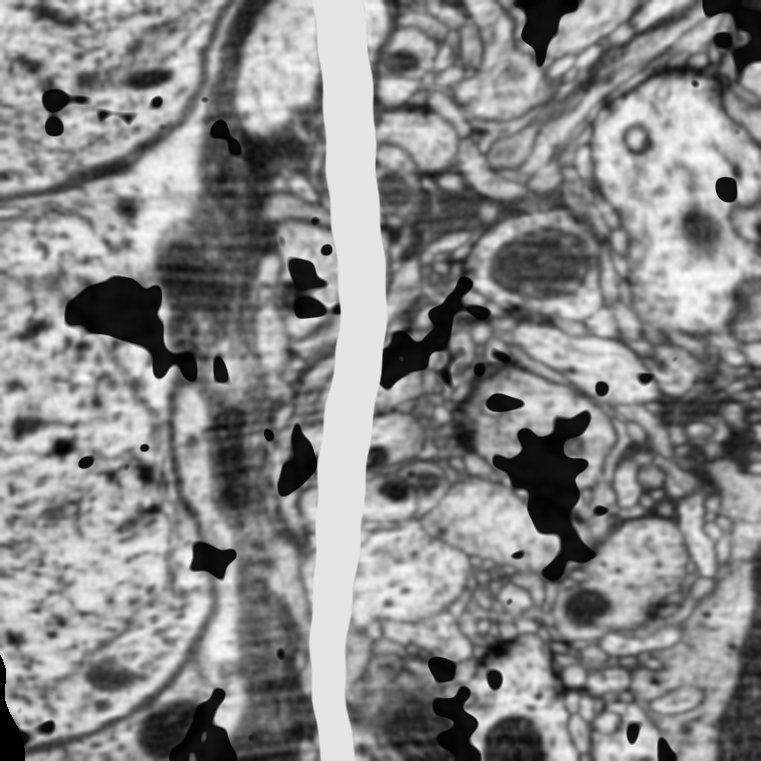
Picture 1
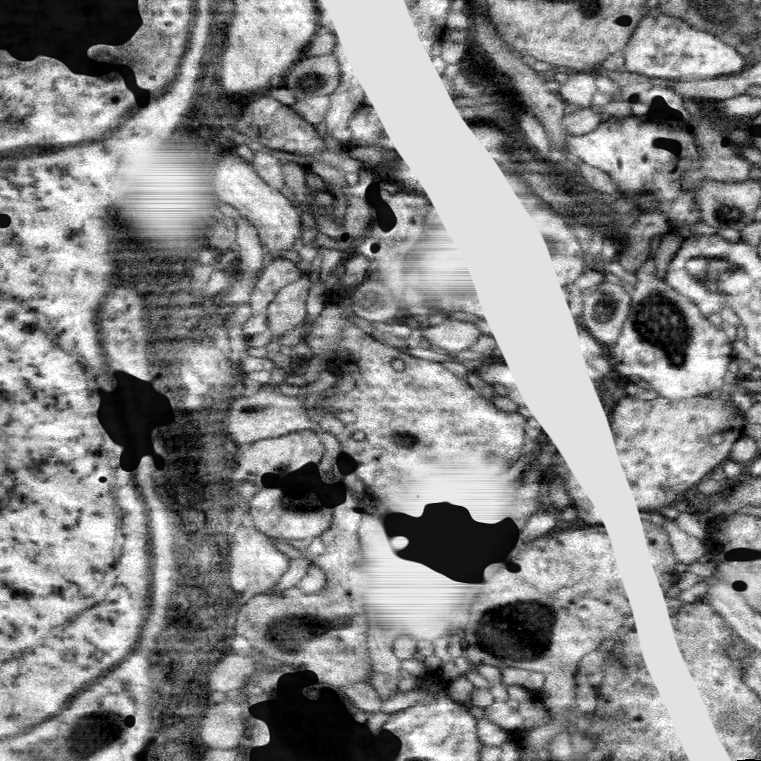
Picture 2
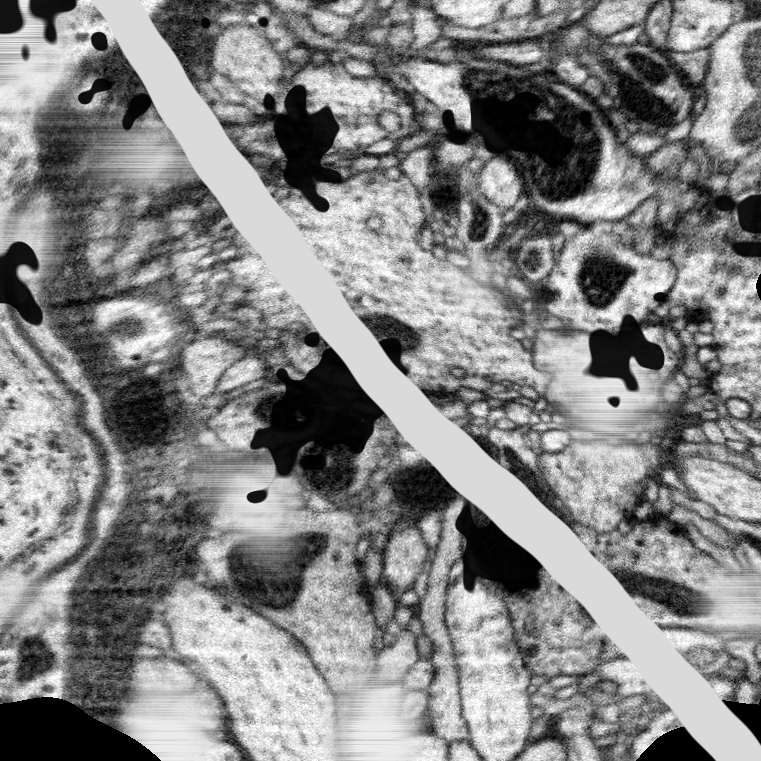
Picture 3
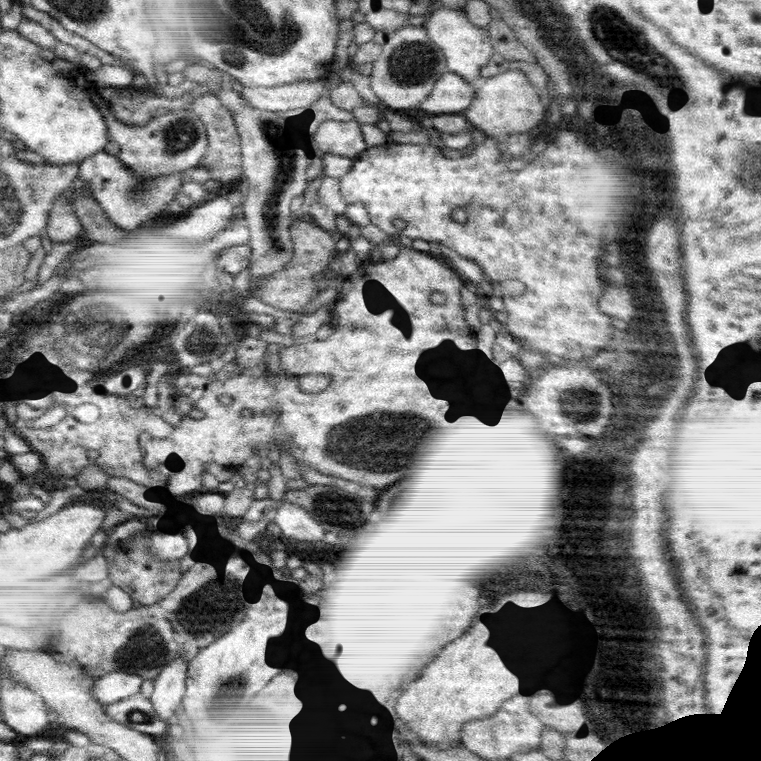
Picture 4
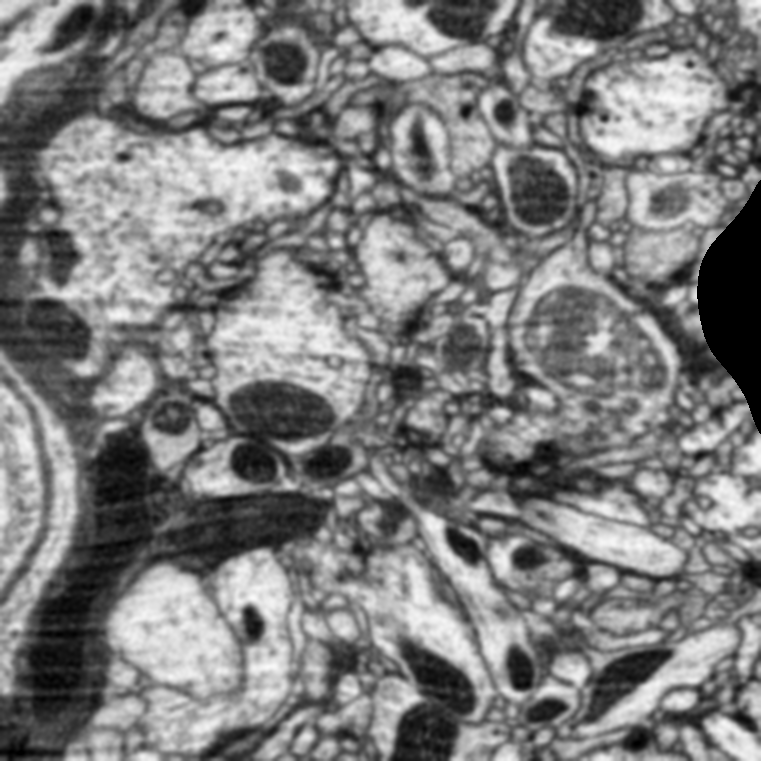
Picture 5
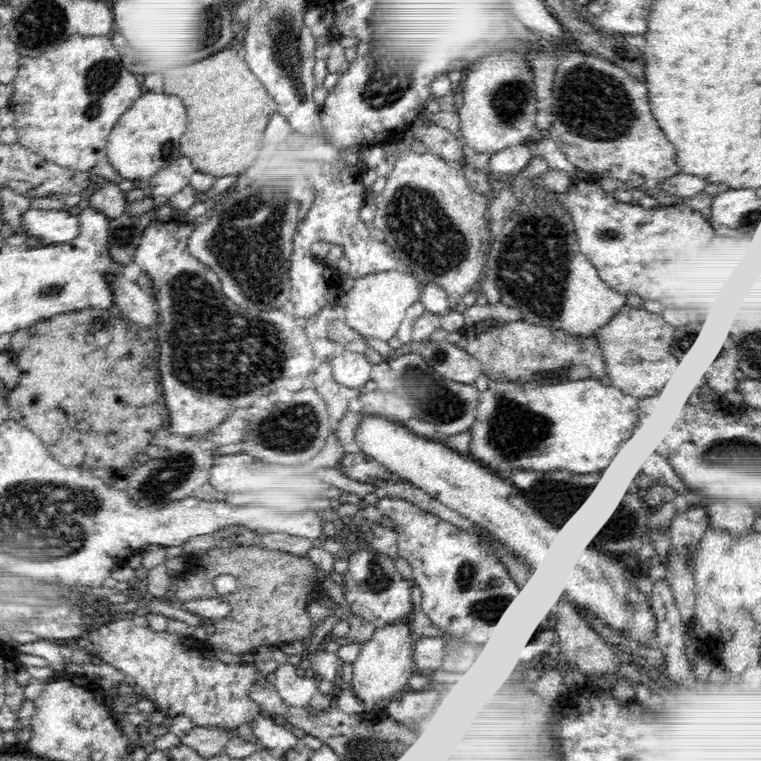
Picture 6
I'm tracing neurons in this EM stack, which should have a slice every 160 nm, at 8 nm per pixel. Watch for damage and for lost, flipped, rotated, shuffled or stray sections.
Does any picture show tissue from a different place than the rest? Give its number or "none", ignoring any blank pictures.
6

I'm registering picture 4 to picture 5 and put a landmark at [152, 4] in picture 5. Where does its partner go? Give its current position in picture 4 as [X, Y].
[535, 8]

